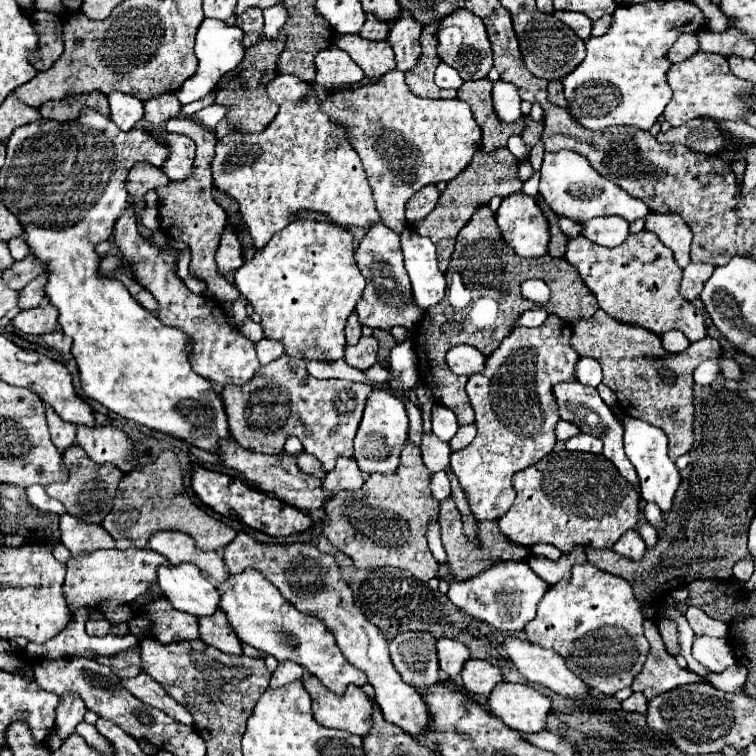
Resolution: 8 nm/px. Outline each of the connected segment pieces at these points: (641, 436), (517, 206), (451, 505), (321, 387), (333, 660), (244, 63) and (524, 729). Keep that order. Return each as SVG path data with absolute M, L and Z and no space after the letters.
M627 416L623 420L623 428L625 428L625 454L629 456L631 464L637 470L637 476L641 482L639 484L641 498L645 502L657 504L663 512L669 512L669 508L673 506L675 490L679 486L679 470L677 470L675 462L669 460L669 456L667 456L667 436L659 428L647 424L643 420L631 418L631 416Z
M523 192L507 196L501 202L495 218L505 242L521 258L547 254L549 224L541 214L541 208L537 206L535 198Z
M453 498L441 500L441 526L443 526L443 548L447 552L447 562L439 564L437 578L451 582L451 580L469 580L481 570L485 570L489 564L499 560L523 560L529 556L529 548L521 548L513 542L509 542L497 528L497 522L479 522L477 524L477 538L479 546L465 538L463 534L463 516L459 514Z
M281 358L259 366L257 376L245 386L225 386L221 392L233 438L247 450L275 454L283 450L289 434L297 436L305 450L321 460L325 470L335 468L335 458L353 456L353 438L359 428L365 400L373 392L371 382L387 382L389 372L383 364L367 370L369 382L317 380L307 372L305 360Z
M245 568L245 572L229 574L223 584L217 586L221 594L221 610L225 612L231 628L239 636L241 642L275 656L277 660L291 660L305 666L311 674L315 674L333 694L343 694L349 684L363 686L367 684L367 676L353 668L341 650L337 648L333 632L309 614L297 612L293 604L289 604L279 590L265 580L257 570Z
M247 8L243 14L237 16L237 26L249 34L257 34L259 36L259 42L245 48L245 56L241 60L241 64L227 72L219 82L217 82L217 88L215 88L215 104L221 104L227 108L227 114L225 114L225 120L229 120L231 124L235 124L235 130L241 132L241 134L249 134L249 132L261 132L267 128L267 124L275 118L279 106L269 100L265 88L267 84L277 76L277 60L283 52L283 46L285 46L285 32L283 28L279 30L279 36L277 40L269 40L265 38L263 34L263 12L261 8Z
M501 682L489 694L487 708L509 728L521 734L531 734L545 728L551 700L531 686Z

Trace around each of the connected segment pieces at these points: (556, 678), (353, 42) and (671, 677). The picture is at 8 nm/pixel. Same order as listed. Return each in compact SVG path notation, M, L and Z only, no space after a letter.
M507 636L501 646L503 646L503 650L507 652L507 656L513 660L513 664L519 668L519 672L521 672L529 682L547 686L549 690L553 690L553 692L557 692L557 694L561 694L561 696L577 698L577 702L589 694L589 688L583 684L583 680L581 680L579 676L575 676L575 674L565 666L563 658L557 656L555 652L551 652L551 648L541 648L539 644L531 644L531 642L527 642L527 640L517 638L517 636Z
M345 34L337 40L337 46L345 50L369 78L373 76L379 78L395 68L393 48L387 44L387 40L377 42L377 40L365 40L357 34Z
M645 620L643 628L645 628L645 638L651 644L651 652L647 656L647 662L643 664L643 670L635 676L631 684L635 692L643 692L645 698L651 700L687 682L705 682L705 678L701 678L699 674L679 668L679 664L675 662L675 656L665 650L665 644L653 620Z

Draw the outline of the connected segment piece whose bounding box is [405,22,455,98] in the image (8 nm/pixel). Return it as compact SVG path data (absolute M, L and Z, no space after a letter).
M433 22L423 28L421 60L417 60L415 68L405 74L405 80L409 90L421 98L455 98L455 90L441 90L433 82L435 68L441 62L441 58L437 56L437 26L439 22Z

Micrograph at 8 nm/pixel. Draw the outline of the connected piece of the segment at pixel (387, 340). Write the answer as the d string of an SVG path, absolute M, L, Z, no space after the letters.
M373 330L373 336L375 336L377 342L379 342L379 362L385 362L389 350L391 350L397 342L395 342L395 338L391 336L391 332L385 332L385 330Z

